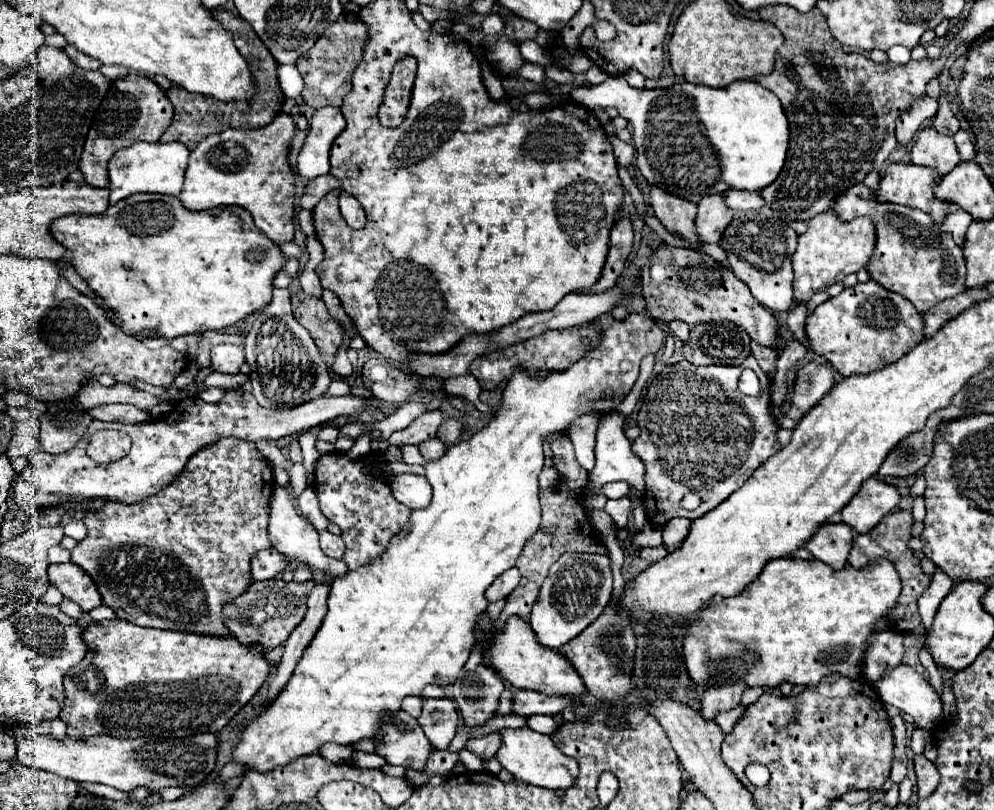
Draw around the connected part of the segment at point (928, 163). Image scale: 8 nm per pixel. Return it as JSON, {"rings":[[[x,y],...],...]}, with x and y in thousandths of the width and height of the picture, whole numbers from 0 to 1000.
{"rings":[[[935,157],[923,167],[923,174],[916,186],[916,199],[921,204],[943,209],[949,219],[967,201],[967,194],[963,191],[959,169],[947,167],[939,157]]]}

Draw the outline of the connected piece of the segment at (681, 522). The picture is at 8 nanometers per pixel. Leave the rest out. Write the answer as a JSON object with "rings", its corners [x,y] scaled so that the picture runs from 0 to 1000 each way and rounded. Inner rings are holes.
{"rings":[[[687,638],[675,641],[667,651],[667,673],[673,675],[673,678],[683,675],[687,670],[687,665],[691,663],[691,658],[693,658],[693,648],[695,648],[693,641],[687,641]]]}

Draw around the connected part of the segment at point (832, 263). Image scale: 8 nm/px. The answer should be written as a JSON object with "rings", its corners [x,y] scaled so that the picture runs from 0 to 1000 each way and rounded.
{"rings":[[[832,260],[830,265],[822,265],[814,273],[812,288],[804,290],[802,310],[796,317],[800,347],[828,347],[828,357],[832,357],[834,352],[846,347],[850,340],[862,337],[864,332],[872,330],[878,300],[880,285],[876,270],[862,268],[856,275],[846,275],[836,260]]]}

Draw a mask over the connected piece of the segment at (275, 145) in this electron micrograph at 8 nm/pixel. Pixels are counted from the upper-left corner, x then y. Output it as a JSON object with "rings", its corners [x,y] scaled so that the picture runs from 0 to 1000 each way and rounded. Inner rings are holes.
{"rings":[[[281,140],[263,159],[228,159],[200,174],[190,191],[186,228],[180,246],[190,260],[206,260],[222,253],[238,253],[253,263],[259,283],[275,300],[295,298],[295,226],[289,179],[297,164],[297,152],[289,140]]]}

